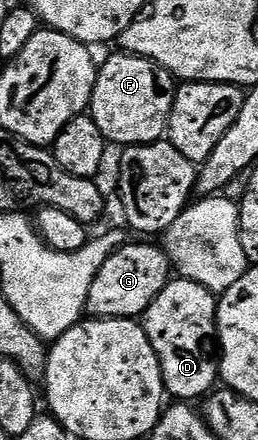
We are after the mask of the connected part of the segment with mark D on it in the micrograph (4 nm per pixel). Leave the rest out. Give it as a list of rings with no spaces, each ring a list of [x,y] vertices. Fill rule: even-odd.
[[[175,277],[146,309],[144,325],[160,360],[162,384],[169,397],[171,394],[174,400],[201,399],[215,389],[220,378],[220,358],[216,353],[218,304],[208,288],[187,278]]]

